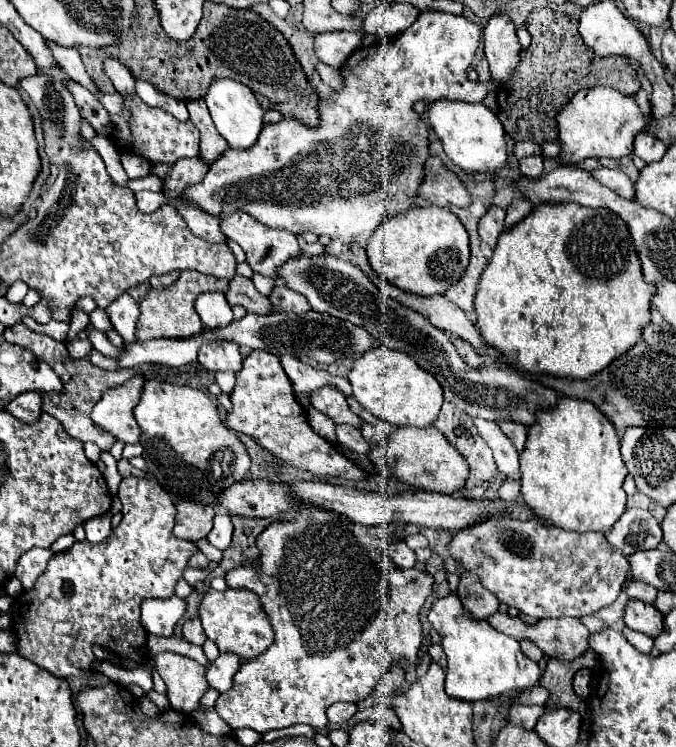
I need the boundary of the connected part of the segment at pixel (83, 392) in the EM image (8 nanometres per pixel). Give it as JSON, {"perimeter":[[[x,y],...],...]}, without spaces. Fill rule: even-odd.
{"perimeter":[[[18,322],[18,324],[14,324],[14,326],[6,326],[4,338],[6,338],[8,342],[12,342],[12,344],[24,346],[24,348],[28,348],[30,352],[34,352],[38,358],[42,358],[46,364],[50,364],[52,370],[56,370],[56,374],[58,374],[60,380],[64,382],[64,394],[54,394],[54,392],[44,392],[44,394],[42,394],[42,398],[44,398],[42,410],[48,412],[50,416],[54,416],[54,418],[64,426],[64,430],[66,430],[72,438],[76,438],[76,440],[80,440],[80,442],[94,442],[94,444],[98,444],[100,450],[110,450],[112,444],[116,442],[116,438],[114,438],[110,432],[98,428],[98,426],[92,422],[90,410],[92,410],[92,406],[100,400],[102,392],[106,392],[108,388],[120,386],[122,382],[126,382],[126,380],[130,378],[140,375],[140,370],[121,369],[110,372],[110,370],[102,370],[102,368],[92,366],[88,358],[72,360],[72,358],[68,356],[66,344],[56,342],[56,340],[52,340],[50,336],[44,336],[44,334],[38,334],[38,332],[30,332],[22,322]]]}

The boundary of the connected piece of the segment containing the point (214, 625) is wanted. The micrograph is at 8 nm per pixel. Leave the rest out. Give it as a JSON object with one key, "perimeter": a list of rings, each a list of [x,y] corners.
{"perimeter":[[[208,590],[200,604],[200,620],[206,636],[218,644],[220,652],[234,652],[242,660],[252,660],[262,654],[274,638],[270,620],[266,618],[258,596],[250,590]]]}

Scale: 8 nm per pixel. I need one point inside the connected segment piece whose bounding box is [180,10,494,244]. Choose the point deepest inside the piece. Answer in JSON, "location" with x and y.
{"location":[366,159]}

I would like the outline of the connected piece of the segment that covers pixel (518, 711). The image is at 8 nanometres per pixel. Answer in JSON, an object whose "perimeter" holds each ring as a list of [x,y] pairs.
{"perimeter":[[[514,704],[510,708],[510,722],[518,724],[526,730],[532,730],[538,722],[538,718],[544,714],[546,710],[542,706],[522,706],[522,704]]]}

